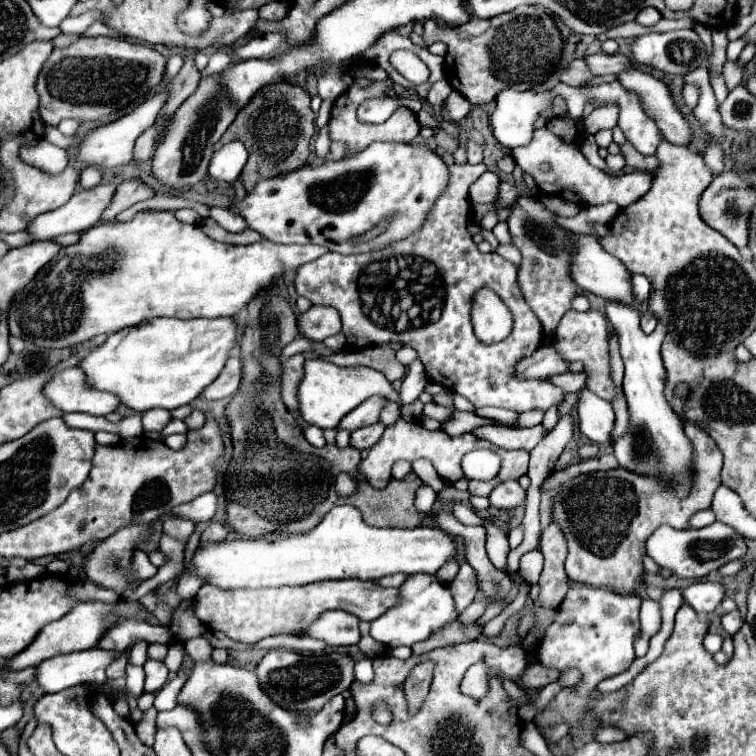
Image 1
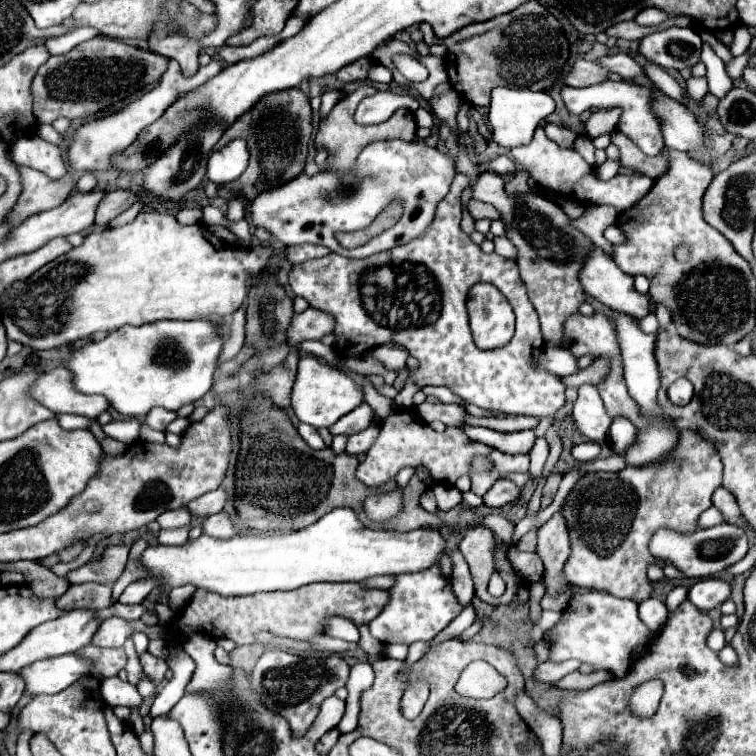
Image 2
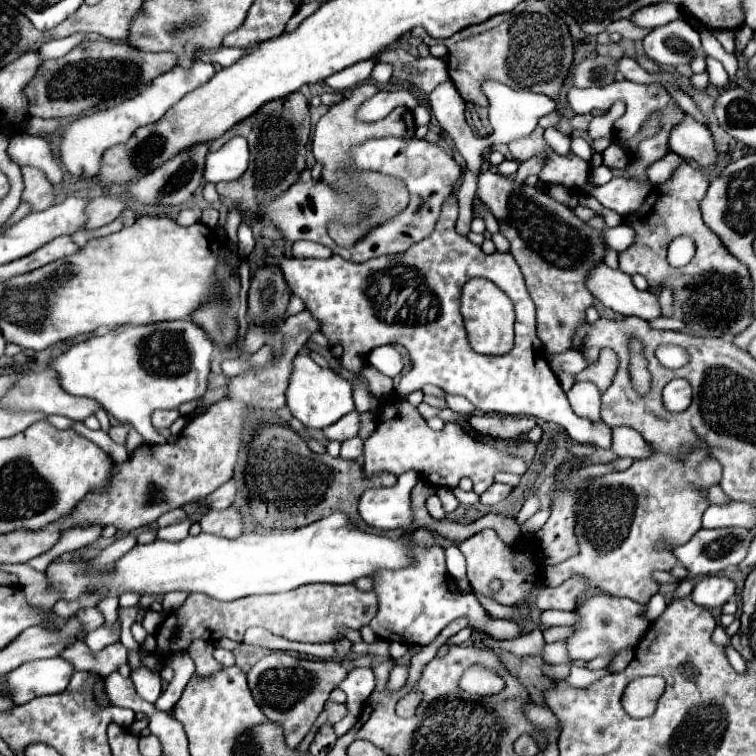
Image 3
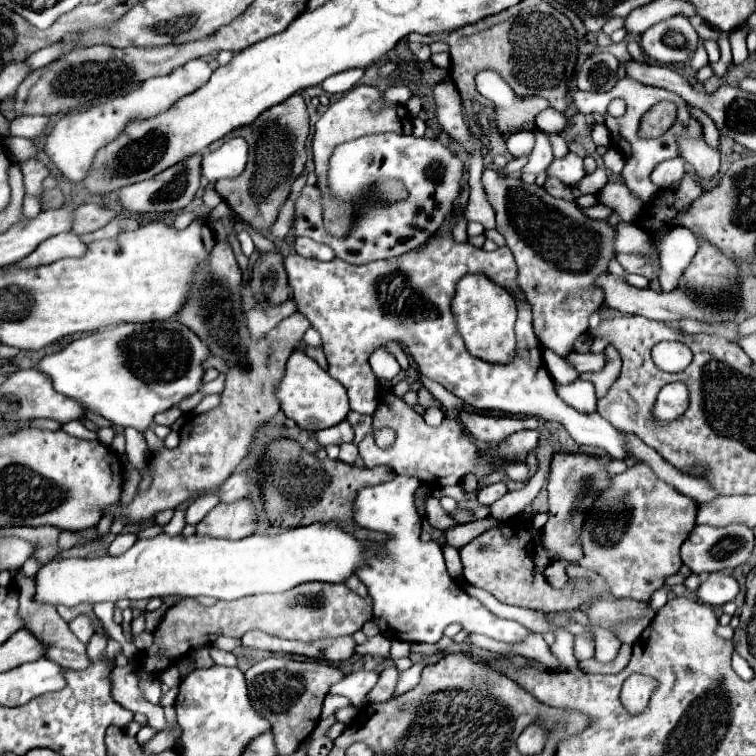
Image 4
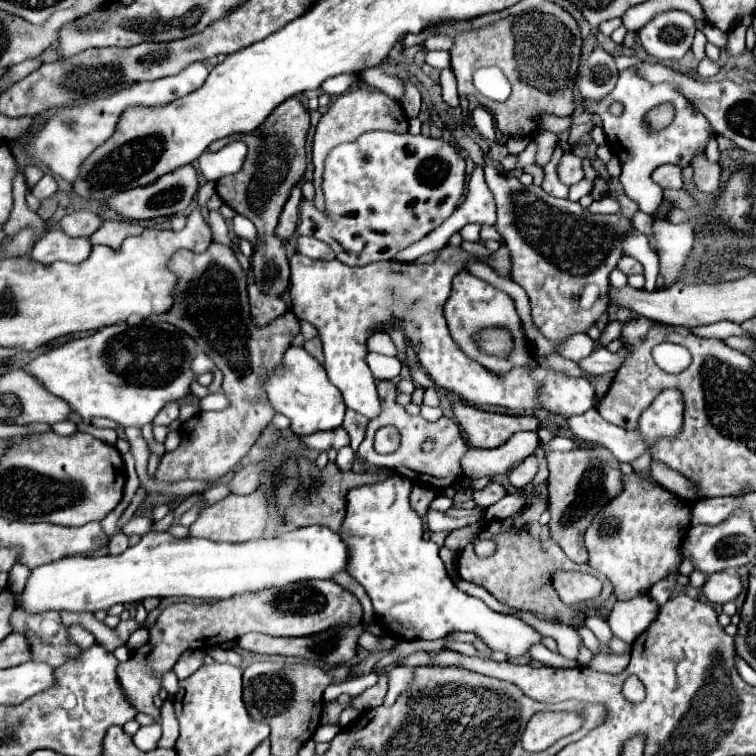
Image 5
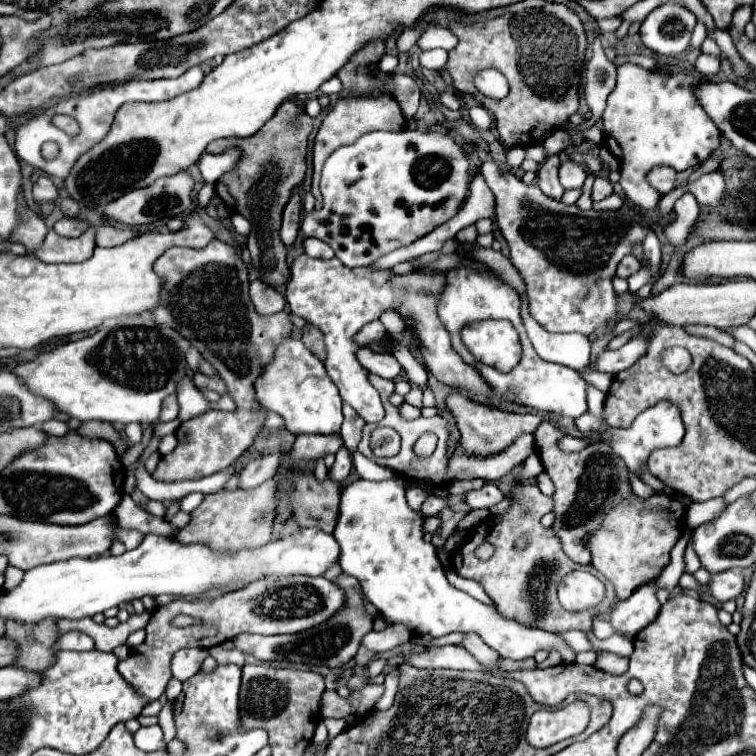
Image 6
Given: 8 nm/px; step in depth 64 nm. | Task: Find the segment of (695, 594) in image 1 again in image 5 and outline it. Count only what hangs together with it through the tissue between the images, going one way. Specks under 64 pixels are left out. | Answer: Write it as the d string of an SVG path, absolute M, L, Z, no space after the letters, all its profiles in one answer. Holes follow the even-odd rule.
M716 572L710 574L702 586L702 594L712 604L726 604L734 600L742 590L742 580L736 572Z

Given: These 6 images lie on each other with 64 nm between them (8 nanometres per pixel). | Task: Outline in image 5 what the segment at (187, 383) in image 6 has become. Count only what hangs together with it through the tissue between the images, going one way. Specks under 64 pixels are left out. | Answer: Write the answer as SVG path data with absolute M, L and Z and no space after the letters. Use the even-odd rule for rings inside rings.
M182 402L182 406L180 406L180 422L190 420L190 418L196 416L198 412L200 412L198 402Z

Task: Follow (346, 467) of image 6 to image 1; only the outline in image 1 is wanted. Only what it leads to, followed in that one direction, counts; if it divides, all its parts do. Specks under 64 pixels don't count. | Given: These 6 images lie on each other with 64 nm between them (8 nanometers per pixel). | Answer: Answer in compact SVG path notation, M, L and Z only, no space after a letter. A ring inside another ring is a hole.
M376 422L376 424L372 424L372 426L354 430L354 432L350 434L350 446L352 446L352 448L358 448L358 450L368 450L368 448L372 448L372 446L380 440L384 428L386 428L386 426L384 426L382 422Z

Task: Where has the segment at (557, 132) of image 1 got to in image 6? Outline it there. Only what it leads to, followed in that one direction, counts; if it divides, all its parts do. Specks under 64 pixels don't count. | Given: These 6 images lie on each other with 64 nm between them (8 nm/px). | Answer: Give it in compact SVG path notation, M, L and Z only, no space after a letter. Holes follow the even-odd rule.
M550 156L550 158L546 158L546 162L538 170L538 186L540 186L540 190L546 196L556 198L556 200L564 194L564 188L558 182L558 168L560 168L558 156Z

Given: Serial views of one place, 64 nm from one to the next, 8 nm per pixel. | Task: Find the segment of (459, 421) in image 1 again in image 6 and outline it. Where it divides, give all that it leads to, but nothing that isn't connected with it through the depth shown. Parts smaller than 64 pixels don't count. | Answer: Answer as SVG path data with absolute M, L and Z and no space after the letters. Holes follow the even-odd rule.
M452 392L446 398L446 406L452 412L456 426L460 430L460 452L468 454L468 456L494 456L498 452L504 452L518 436L532 434L542 422L542 418L538 414L504 412L504 410L498 410L492 406L478 404L460 392Z

